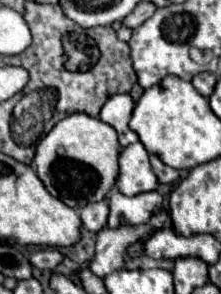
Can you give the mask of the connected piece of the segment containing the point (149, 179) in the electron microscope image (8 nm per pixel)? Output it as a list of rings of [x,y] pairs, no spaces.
[[[133,143],[121,149],[117,157],[117,189],[123,195],[137,195],[157,189],[157,177],[149,165],[149,153],[141,143]]]

